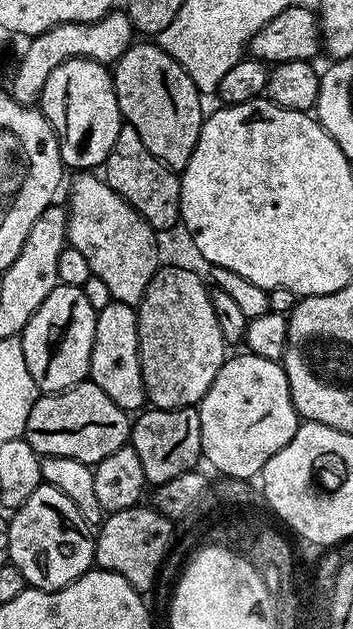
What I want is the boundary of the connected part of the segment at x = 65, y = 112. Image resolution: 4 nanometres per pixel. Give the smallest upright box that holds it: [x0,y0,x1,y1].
[38,59,122,173]

